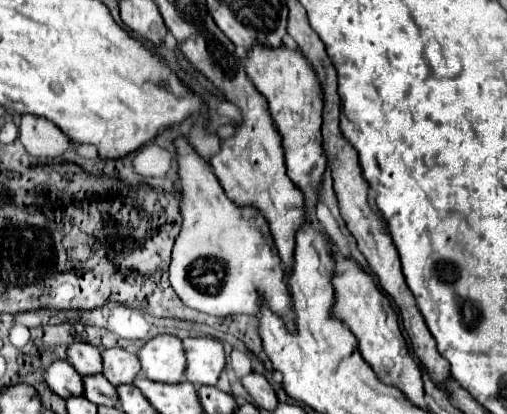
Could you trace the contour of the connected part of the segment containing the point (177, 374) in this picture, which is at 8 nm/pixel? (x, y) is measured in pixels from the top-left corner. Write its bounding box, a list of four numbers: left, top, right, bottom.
[137,335,185,383]

